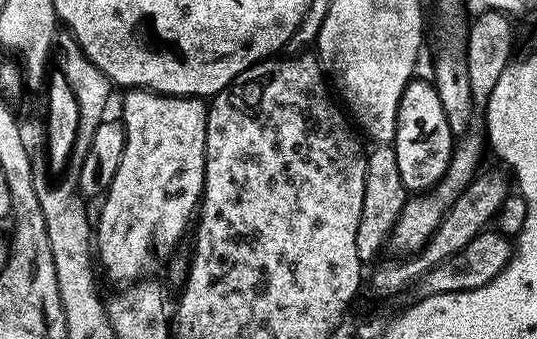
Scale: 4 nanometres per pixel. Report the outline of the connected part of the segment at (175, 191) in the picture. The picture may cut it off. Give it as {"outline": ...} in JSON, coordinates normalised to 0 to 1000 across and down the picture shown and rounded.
{"outline":[[[242,263],[233,271],[227,292],[227,342],[223,360],[235,386],[235,425],[231,428],[231,463],[223,463],[223,499],[216,499],[216,522],[209,522],[209,546],[197,560],[194,584],[188,590],[190,614],[179,634],[179,764],[197,796],[197,811],[205,823],[214,823],[223,841],[240,838],[244,829],[268,826],[285,814],[287,785],[294,764],[315,767],[326,749],[331,714],[339,705],[339,690],[356,667],[365,625],[372,608],[376,560],[380,558],[380,510],[384,507],[384,330],[385,307],[369,286],[348,286],[345,280],[298,280],[291,268],[266,268],[263,263]]]}

